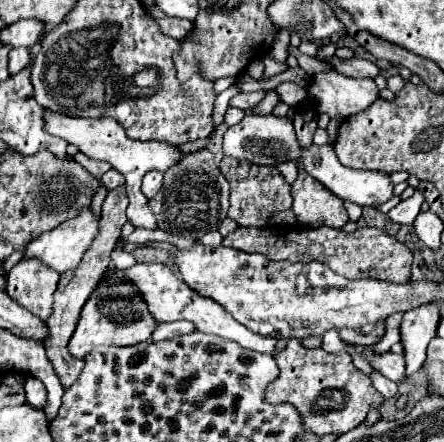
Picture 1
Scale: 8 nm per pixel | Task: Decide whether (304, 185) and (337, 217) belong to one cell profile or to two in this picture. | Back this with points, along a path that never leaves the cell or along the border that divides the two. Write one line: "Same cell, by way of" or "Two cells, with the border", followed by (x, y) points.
Same cell, by way of (321, 202)

